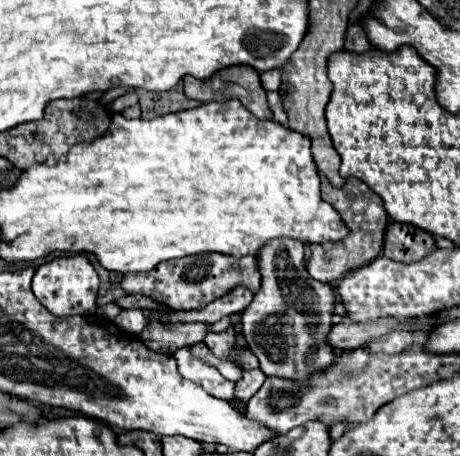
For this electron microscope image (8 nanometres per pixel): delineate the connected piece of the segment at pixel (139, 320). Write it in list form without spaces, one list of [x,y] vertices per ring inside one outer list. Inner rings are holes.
[[[122,310],[122,314],[114,318],[114,324],[128,334],[140,334],[142,328],[148,324],[148,318],[142,310]]]

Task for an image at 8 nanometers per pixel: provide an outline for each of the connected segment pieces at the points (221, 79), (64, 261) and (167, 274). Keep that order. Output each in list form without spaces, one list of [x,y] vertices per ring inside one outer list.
[[[244,64],[224,68],[222,72],[216,72],[208,80],[184,76],[184,94],[202,104],[238,98],[258,118],[264,120],[272,118],[272,110],[268,108],[266,102],[266,90],[260,86],[260,74]]]
[[[82,254],[57,257],[42,264],[32,280],[32,292],[54,316],[76,316],[96,312],[98,298],[98,274]]]
[[[198,254],[198,256],[186,256],[176,258],[170,262],[162,262],[150,272],[134,272],[126,274],[122,284],[126,294],[142,294],[156,302],[168,304],[168,308],[180,308],[180,310],[198,310],[206,304],[210,304],[216,298],[222,298],[236,286],[246,286],[252,292],[260,290],[260,272],[258,272],[258,260],[254,256],[244,256],[242,260],[234,260],[230,256],[222,254]]]

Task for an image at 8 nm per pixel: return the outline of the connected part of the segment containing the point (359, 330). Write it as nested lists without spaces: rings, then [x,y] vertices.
[[[334,316],[332,328],[326,336],[326,344],[330,344],[334,350],[348,350],[358,348],[370,340],[376,340],[390,332],[396,326],[392,318],[380,318],[366,324],[356,324],[348,316]]]

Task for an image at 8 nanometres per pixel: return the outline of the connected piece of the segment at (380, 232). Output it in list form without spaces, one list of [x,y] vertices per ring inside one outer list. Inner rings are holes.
[[[322,176],[322,200],[334,206],[334,210],[342,216],[342,222],[350,230],[346,238],[334,244],[310,244],[312,254],[306,258],[306,268],[310,270],[310,276],[314,280],[326,284],[326,282],[336,282],[338,278],[360,268],[362,264],[368,264],[380,254],[384,232],[388,226],[388,216],[386,216],[386,210],[382,210],[382,198],[374,194],[364,182],[354,178],[348,178],[342,188],[334,188]]]

